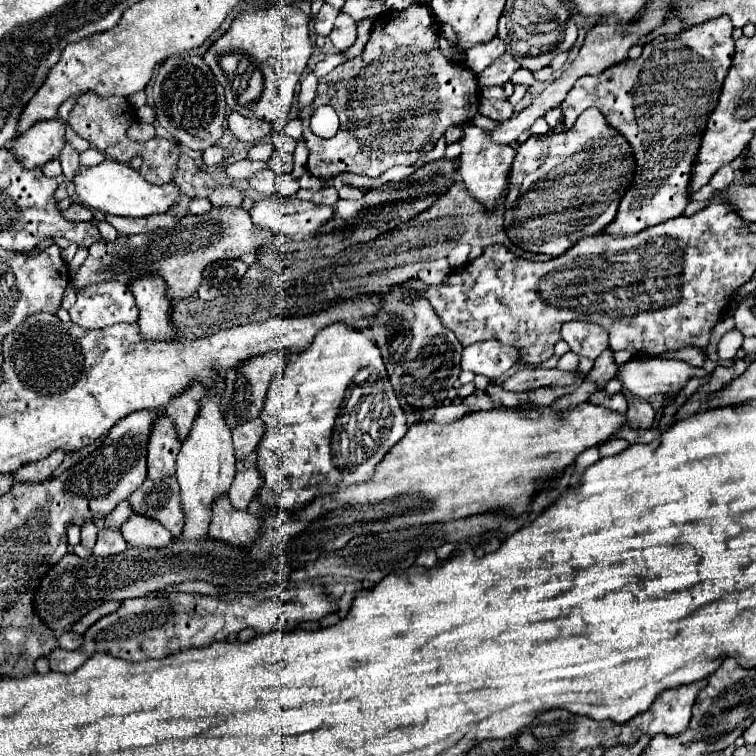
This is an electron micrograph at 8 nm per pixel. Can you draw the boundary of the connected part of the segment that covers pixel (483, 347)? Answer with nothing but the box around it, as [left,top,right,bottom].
[460,340,520,382]

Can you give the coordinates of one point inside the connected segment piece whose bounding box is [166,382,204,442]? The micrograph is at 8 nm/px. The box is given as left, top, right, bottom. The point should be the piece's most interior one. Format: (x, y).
(183, 410)

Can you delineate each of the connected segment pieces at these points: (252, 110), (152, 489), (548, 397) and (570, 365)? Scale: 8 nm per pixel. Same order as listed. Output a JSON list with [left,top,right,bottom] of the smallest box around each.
[[204,6,310,124],[128,476,184,536],[528,388,558,406],[558,352,580,370]]

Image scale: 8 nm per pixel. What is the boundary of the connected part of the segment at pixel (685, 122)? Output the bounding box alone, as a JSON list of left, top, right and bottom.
[560,16,734,236]

